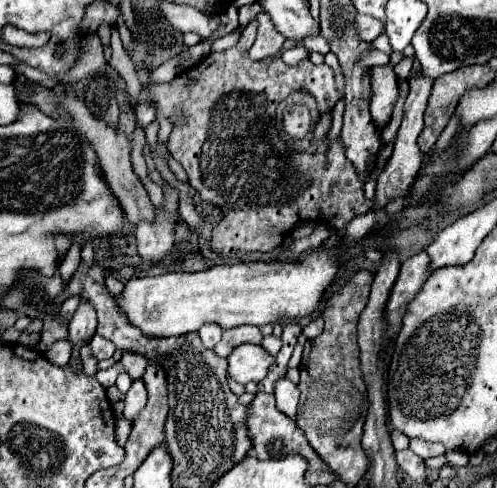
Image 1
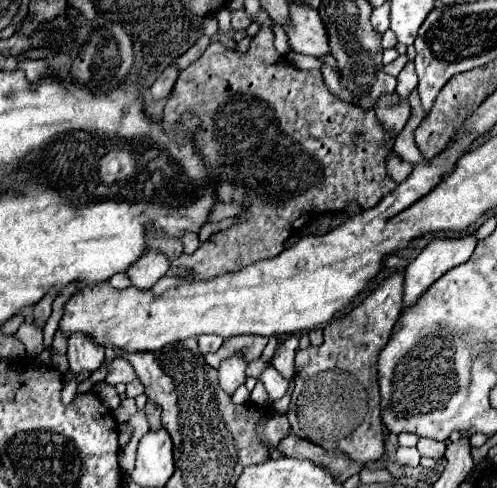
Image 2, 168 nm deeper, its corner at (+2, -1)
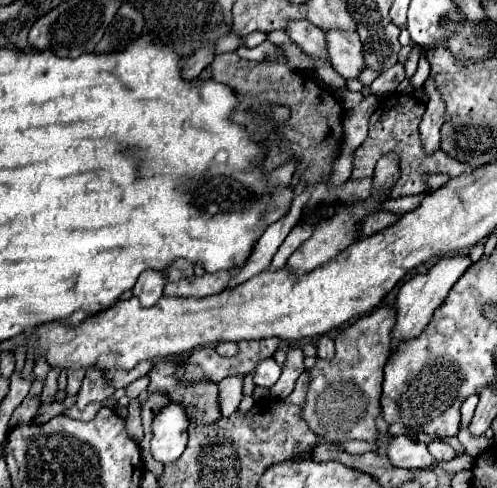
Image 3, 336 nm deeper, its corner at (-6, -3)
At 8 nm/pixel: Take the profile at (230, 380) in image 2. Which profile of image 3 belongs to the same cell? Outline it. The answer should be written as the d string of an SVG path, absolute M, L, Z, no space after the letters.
M232 375L218 383L218 407L224 417L232 415L242 401L242 379L240 375Z

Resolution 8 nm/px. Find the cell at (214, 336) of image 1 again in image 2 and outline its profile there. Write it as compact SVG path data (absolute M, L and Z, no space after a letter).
M200 335L198 337L198 345L200 345L200 351L202 353L208 353L208 351L218 351L218 347L222 345L224 339L220 339L218 335Z

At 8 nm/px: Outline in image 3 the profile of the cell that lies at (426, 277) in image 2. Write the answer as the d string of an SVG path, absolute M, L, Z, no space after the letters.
M458 255L458 257L442 257L426 275L416 275L410 281L406 281L394 301L394 311L396 311L396 323L392 327L392 341L394 343L404 343L408 339L418 337L424 327L430 323L432 313L436 307L440 307L444 303L444 299L448 297L448 291L452 289L452 285L464 275L464 271L470 267L470 257L466 255Z

